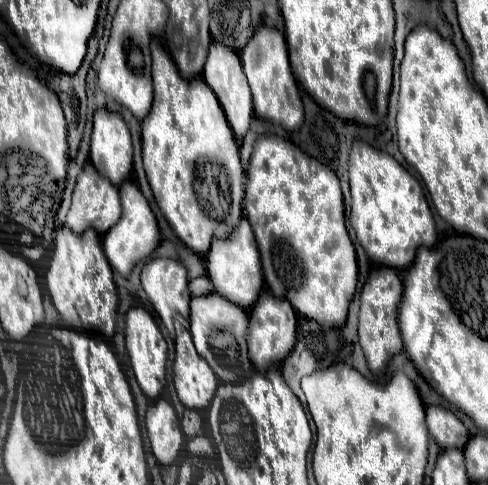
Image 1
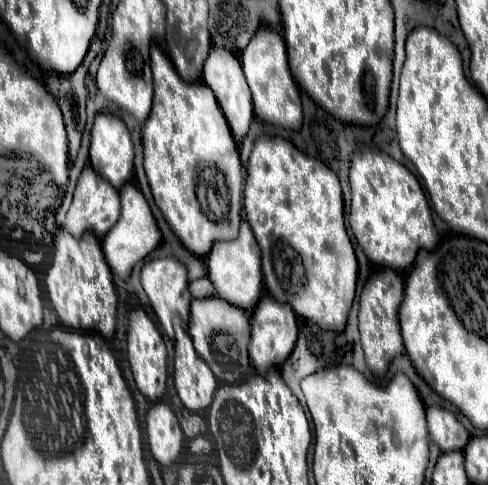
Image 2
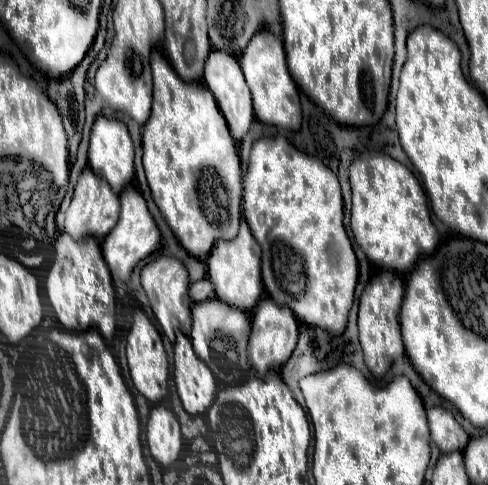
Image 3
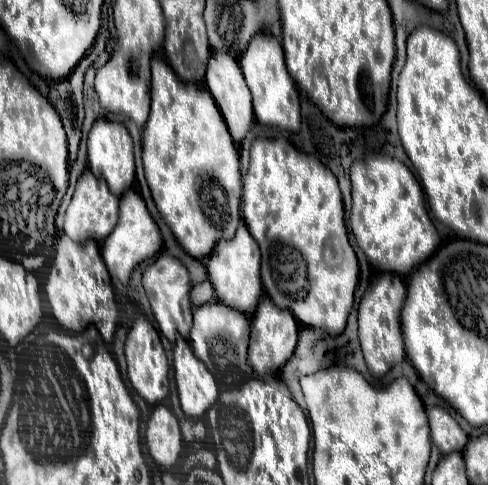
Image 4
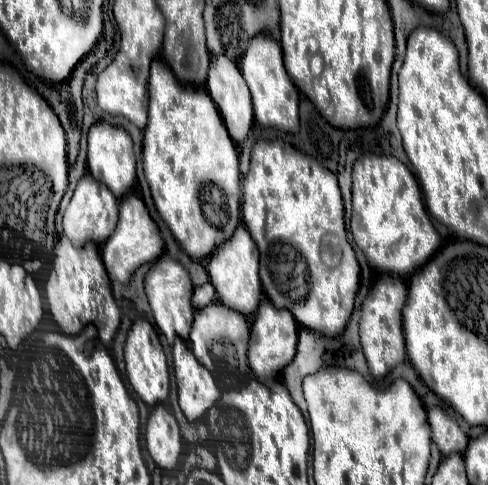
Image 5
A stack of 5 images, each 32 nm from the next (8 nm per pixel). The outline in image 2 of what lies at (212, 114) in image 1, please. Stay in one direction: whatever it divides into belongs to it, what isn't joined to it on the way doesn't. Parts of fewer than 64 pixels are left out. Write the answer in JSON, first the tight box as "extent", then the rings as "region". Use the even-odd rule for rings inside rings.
{"extent":[142,44,244,256],"region":[[[152,44],[154,104],[142,126],[144,170],[152,196],[172,232],[194,256],[210,252],[214,240],[232,240],[242,220],[244,174],[228,122],[204,82],[188,84],[176,76],[168,56]]]}

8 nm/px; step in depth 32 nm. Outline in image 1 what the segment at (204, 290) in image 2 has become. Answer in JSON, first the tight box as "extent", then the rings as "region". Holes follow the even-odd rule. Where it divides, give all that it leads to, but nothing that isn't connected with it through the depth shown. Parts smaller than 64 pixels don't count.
{"extent":[190,276,214,296],"region":[[[200,276],[200,278],[190,280],[190,292],[192,292],[192,296],[206,296],[206,294],[212,294],[214,288],[212,288],[212,282],[208,280],[208,276]]]}

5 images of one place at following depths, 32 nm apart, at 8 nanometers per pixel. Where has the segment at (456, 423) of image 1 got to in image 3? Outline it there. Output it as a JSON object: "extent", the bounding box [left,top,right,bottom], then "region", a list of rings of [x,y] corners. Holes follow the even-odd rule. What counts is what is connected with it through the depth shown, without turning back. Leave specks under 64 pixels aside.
{"extent":[426,406,468,454],"region":[[[434,406],[426,410],[428,424],[430,424],[430,438],[440,448],[442,454],[464,450],[468,444],[468,434],[464,428],[454,420],[454,416],[444,410],[442,406]]]}

